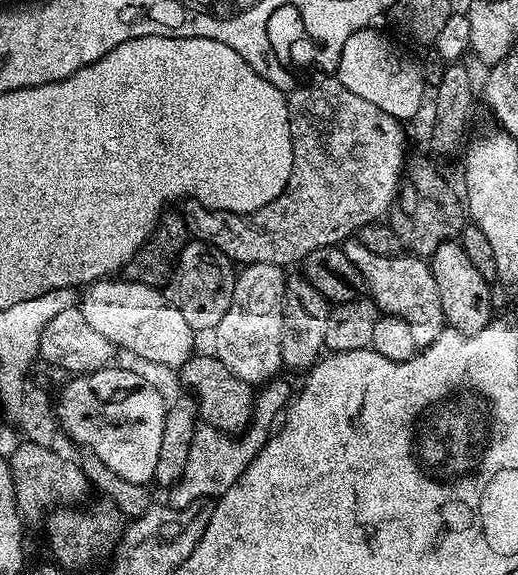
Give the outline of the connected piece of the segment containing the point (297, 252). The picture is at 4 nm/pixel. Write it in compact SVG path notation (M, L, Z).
M336 79L321 80L325 81L319 82L318 85L302 84L288 94L289 126L291 127L291 139L293 140L293 174L284 191L274 201L267 203L267 207L263 207L259 211L248 215L236 213L231 218L231 216L222 216L216 213L201 213L200 209L194 206L193 209L190 209L189 214L185 216L185 225L196 240L205 241L219 251L223 251L238 266L244 267L267 263L268 265L290 267L289 265L295 264L296 261L297 264L304 262L305 258L311 255L317 248L340 246L342 243L350 240L351 235L356 234L357 230L362 229L364 225L380 222L388 214L389 210L393 208L393 202L398 200L399 186L403 181L407 160L407 152L405 153L406 126L402 122L396 121L387 111L379 111L379 107L375 107L375 103L367 103L367 99L359 99L359 95L355 95L355 91L347 91L347 87L343 87L341 81Z

